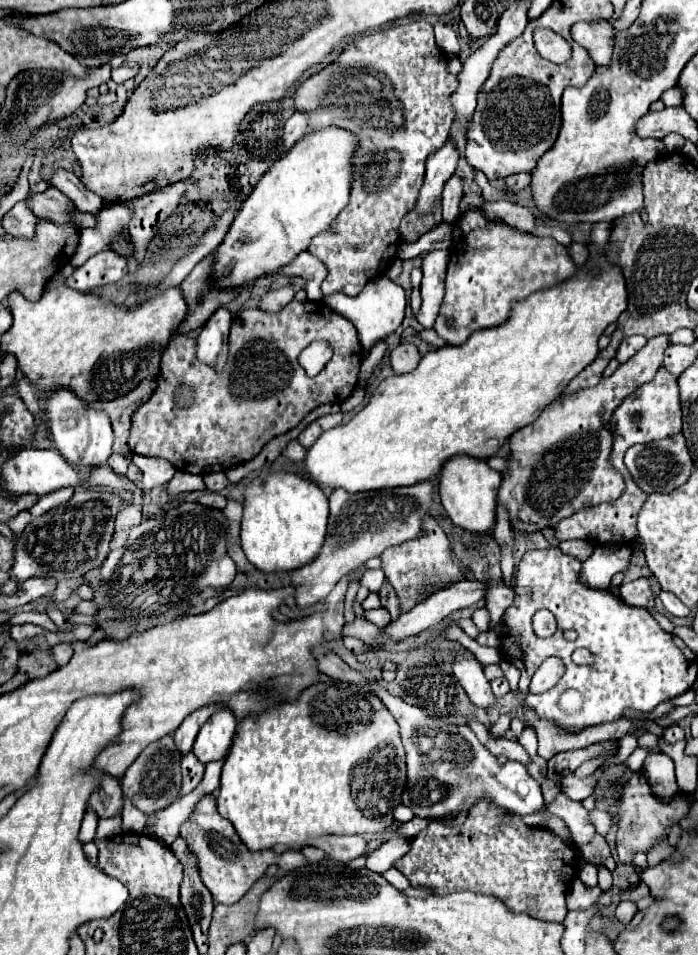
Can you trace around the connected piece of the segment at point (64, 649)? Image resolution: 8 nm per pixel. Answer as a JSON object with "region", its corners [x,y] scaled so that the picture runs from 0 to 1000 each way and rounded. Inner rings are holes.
{"region":[[[89,672],[89,674],[77,676],[74,685],[77,685],[83,697],[92,697],[92,695],[103,689],[103,685],[106,685],[106,681],[103,681],[103,672]]]}

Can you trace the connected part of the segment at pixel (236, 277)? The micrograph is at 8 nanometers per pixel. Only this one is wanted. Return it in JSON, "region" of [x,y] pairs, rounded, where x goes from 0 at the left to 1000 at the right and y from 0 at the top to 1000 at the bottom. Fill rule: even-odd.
{"region":[[[464,134],[427,147],[387,174],[350,209],[332,239],[307,264],[304,295],[309,302],[344,302],[384,287],[395,287],[424,266],[436,264],[456,243],[476,235],[499,214],[504,157],[510,157],[510,142],[504,138]]]}

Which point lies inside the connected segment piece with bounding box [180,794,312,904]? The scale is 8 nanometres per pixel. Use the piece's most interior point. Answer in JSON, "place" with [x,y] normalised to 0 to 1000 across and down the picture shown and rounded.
{"place":[327,909]}

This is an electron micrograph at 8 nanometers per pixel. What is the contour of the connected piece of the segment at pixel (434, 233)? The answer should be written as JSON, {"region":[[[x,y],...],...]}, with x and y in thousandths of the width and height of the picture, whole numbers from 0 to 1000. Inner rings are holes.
{"region":[[[630,232],[622,241],[610,243],[607,247],[602,247],[596,253],[576,253],[573,262],[570,262],[570,270],[573,272],[585,272],[585,270],[596,270],[605,266],[613,266],[625,260],[636,260],[642,262],[648,255],[648,235],[642,232]]]}

